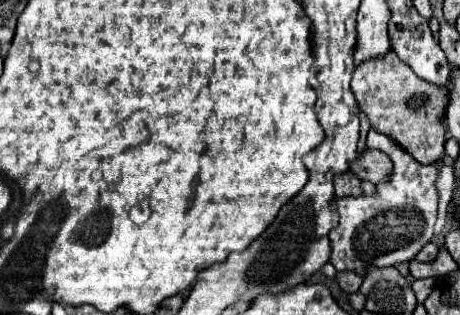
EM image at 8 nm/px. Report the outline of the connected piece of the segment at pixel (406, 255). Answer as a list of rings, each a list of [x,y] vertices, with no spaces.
[[[369,129],[367,147],[379,149],[393,159],[393,175],[389,181],[377,185],[375,195],[359,195],[359,197],[343,197],[335,199],[335,207],[339,211],[339,225],[329,233],[331,239],[331,263],[337,271],[355,271],[357,275],[365,275],[369,267],[389,267],[403,261],[411,261],[423,245],[427,245],[433,237],[433,227],[437,219],[437,191],[433,187],[439,169],[435,165],[421,165],[407,151],[399,149],[391,137]]]

